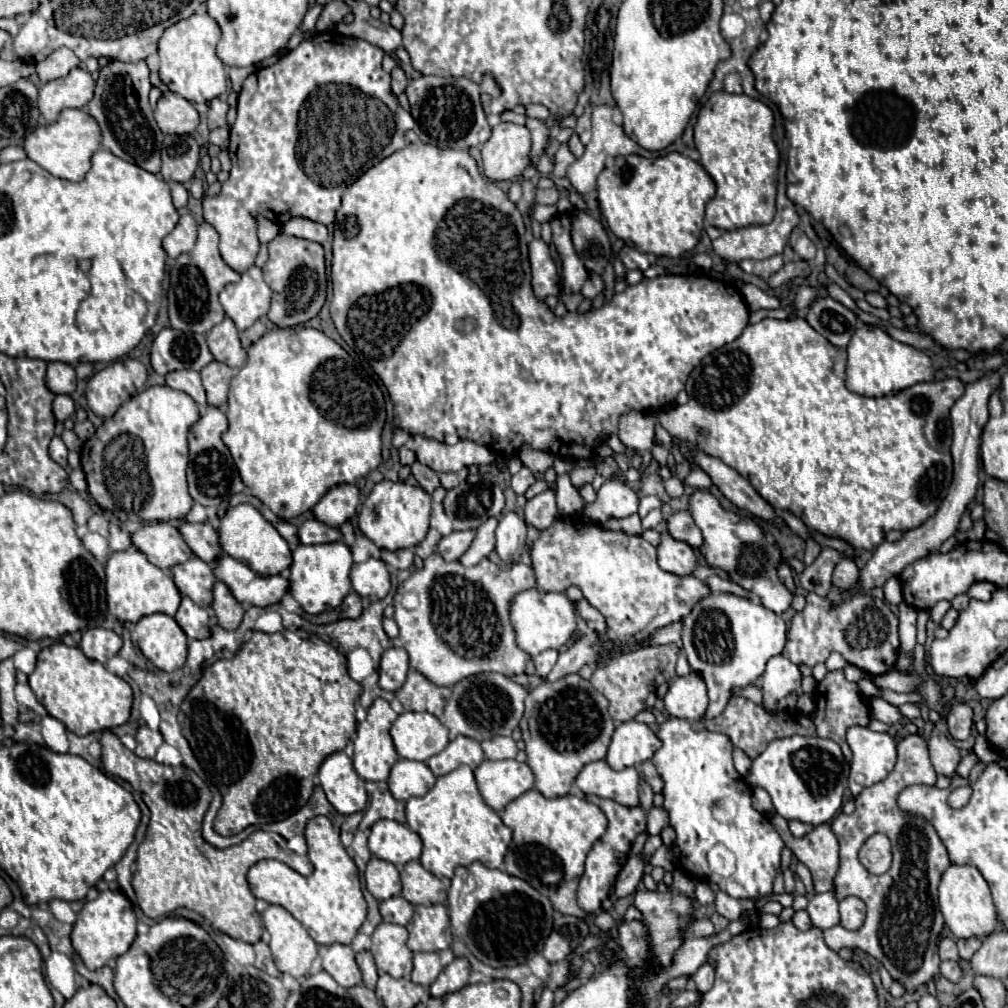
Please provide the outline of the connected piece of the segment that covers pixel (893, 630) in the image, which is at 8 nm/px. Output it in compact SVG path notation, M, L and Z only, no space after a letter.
M808 593L806 607L792 619L786 649L782 651L782 655L796 665L806 663L814 667L816 663L824 663L828 653L838 651L848 663L876 677L888 673L894 667L898 647L898 617L888 609L884 601L860 593L840 603L838 607L832 607L826 599L818 597L816 593Z

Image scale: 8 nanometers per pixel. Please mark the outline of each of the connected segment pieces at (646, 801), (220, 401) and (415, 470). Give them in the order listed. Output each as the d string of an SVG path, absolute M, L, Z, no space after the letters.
M640 777L640 807L648 811L652 807L652 797L654 797L654 791L646 783L646 779Z
M212 361L206 365L202 371L202 385L206 392L206 401L210 407L224 407L226 405L226 395L228 395L228 385L234 375L234 369L230 369L226 363Z
M414 463L412 465L412 475L416 477L416 481L420 483L420 487L424 487L428 493L432 493L436 487L440 487L440 479L438 479L438 473L432 471L430 467L422 465L422 463Z

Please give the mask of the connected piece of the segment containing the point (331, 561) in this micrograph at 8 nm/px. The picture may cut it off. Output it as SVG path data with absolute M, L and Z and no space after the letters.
M342 541L326 545L298 545L290 567L290 595L306 613L322 613L338 607L350 591L350 567L354 565L350 547Z

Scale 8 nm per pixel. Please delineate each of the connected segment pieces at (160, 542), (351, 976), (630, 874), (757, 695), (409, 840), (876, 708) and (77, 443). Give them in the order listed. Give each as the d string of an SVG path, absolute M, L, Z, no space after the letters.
M172 523L144 525L144 529L132 535L132 541L148 557L148 561L162 571L170 571L174 565L192 557L192 549Z
M334 943L324 955L324 971L328 971L342 987L354 987L362 983L362 973L356 965L350 945Z
M642 853L640 855L634 855L634 857L630 857L626 861L626 865L622 867L622 871L620 871L618 879L616 879L616 887L614 887L614 893L612 893L612 899L614 901L620 899L620 897L630 895L636 889L636 885L642 879L644 865L646 865L646 859L644 859Z
M748 685L748 687L742 687L742 689L734 687L734 689L732 689L732 695L734 695L734 697L736 697L736 695L742 695L742 697L746 697L746 699L752 699L754 703L762 705L762 691L760 691L760 687L756 687L756 685Z
M380 819L374 823L368 845L378 859L394 863L396 867L420 859L422 853L420 837L406 825L388 819Z
M872 697L868 705L870 705L870 717L872 717L872 719L878 719L878 721L888 723L888 725L896 725L896 723L902 719L898 707L886 703L886 701L880 699L880 697Z
M65 429L61 438L69 450L78 451L78 449L83 445L83 442L78 438L73 430Z

